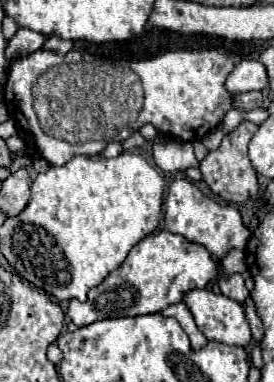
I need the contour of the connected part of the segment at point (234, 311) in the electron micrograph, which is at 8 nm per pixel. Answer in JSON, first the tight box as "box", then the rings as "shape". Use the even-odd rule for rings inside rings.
{"box":[183,288,251,346],"shape":[[[193,288],[183,294],[183,302],[191,310],[197,328],[207,340],[223,344],[247,346],[251,330],[243,314],[243,306],[227,296],[217,296],[205,288]]]}

